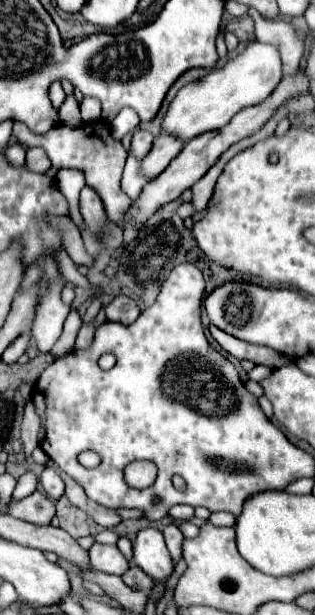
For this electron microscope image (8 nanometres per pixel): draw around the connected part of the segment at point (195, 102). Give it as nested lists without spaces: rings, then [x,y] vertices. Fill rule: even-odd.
[[[251,41],[247,47],[229,59],[225,67],[213,69],[209,75],[185,85],[179,89],[177,97],[169,105],[169,111],[163,121],[163,131],[173,133],[183,141],[189,141],[205,131],[215,131],[225,127],[235,113],[245,107],[265,101],[283,77],[279,49],[261,41]]]

